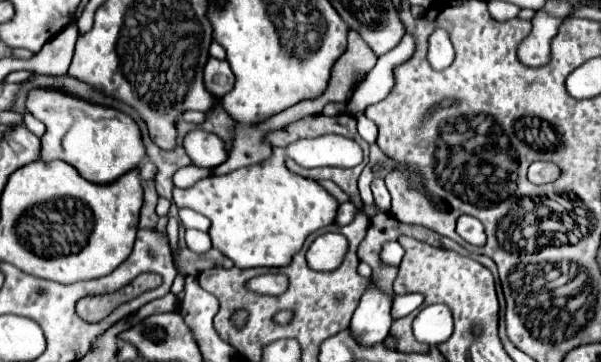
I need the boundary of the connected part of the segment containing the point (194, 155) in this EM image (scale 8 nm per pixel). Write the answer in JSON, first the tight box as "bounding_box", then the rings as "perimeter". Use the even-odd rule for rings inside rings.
{"bounding_box":[185,130,229,168],"perimeter":[[[193,130],[185,136],[185,150],[199,168],[215,168],[229,158],[227,144],[219,136],[203,130]]]}

